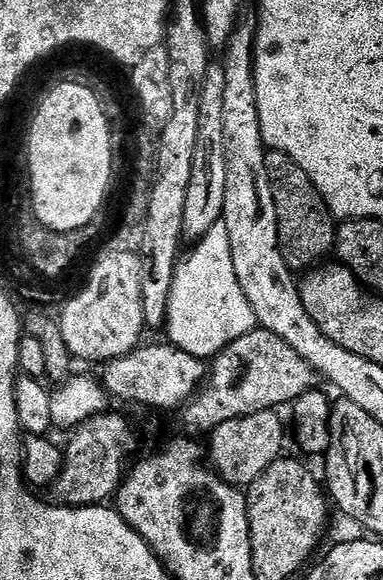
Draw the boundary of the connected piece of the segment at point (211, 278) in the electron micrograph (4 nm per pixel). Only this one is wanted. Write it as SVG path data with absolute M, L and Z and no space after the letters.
M224 223L215 224L205 236L195 241L193 248L196 249L177 263L166 328L172 331L170 340L177 348L207 361L230 346L230 342L252 331L257 323L250 302L246 302L246 294L242 294L242 286L238 286L238 274L234 274L230 234L226 234Z

